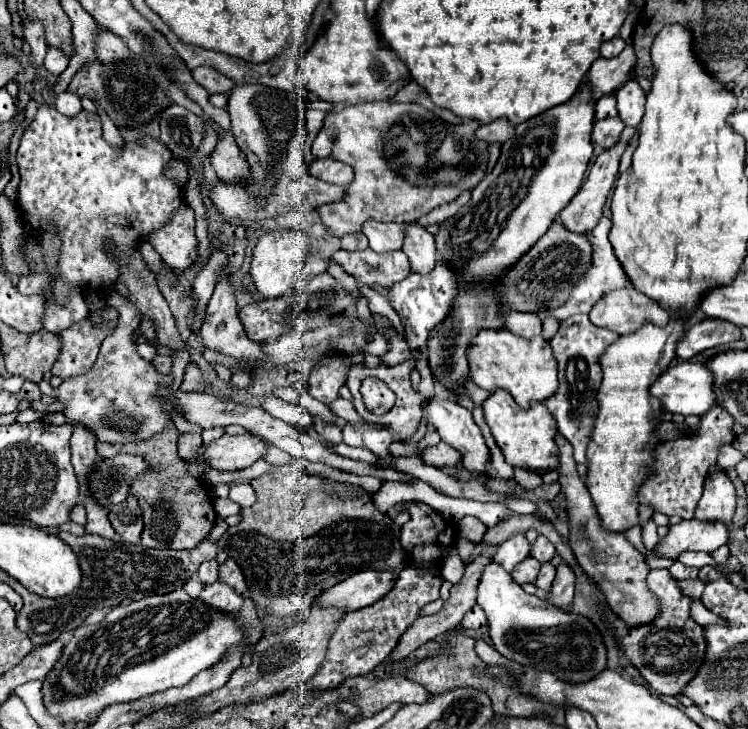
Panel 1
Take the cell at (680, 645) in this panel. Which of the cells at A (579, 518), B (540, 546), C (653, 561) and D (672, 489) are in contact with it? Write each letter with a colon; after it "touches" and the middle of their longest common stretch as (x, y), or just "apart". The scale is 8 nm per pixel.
A: touches (656, 599)
B: apart
C: touches (659, 569)
D: apart

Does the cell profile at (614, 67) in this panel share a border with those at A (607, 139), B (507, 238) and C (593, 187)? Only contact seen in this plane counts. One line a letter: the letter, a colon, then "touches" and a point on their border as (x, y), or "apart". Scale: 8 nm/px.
A: apart
B: touches (591, 89)
C: apart

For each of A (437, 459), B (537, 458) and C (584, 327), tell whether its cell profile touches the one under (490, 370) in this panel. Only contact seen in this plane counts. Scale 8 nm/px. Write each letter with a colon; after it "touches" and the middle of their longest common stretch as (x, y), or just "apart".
A: apart
B: touches (514, 398)
C: touches (557, 371)

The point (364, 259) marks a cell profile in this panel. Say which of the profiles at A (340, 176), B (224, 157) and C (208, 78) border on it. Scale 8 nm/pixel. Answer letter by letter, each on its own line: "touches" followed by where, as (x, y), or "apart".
A: apart
B: apart
C: apart

